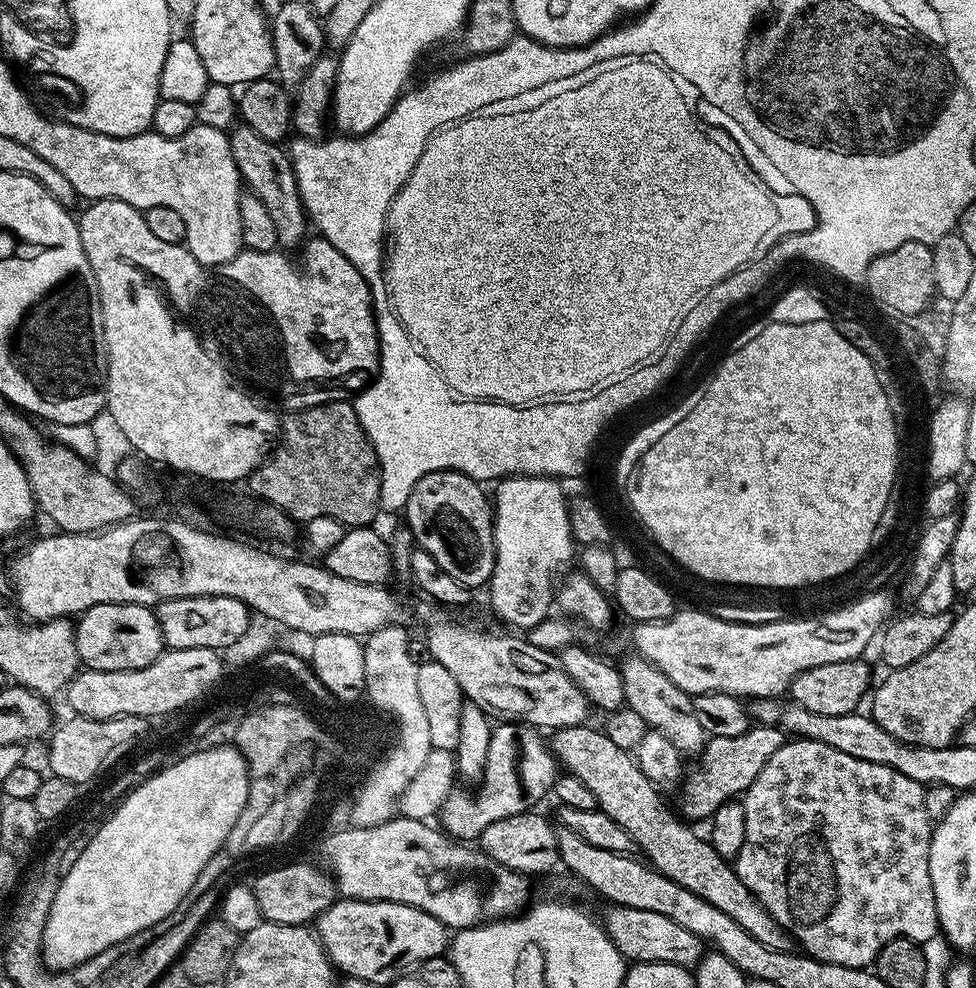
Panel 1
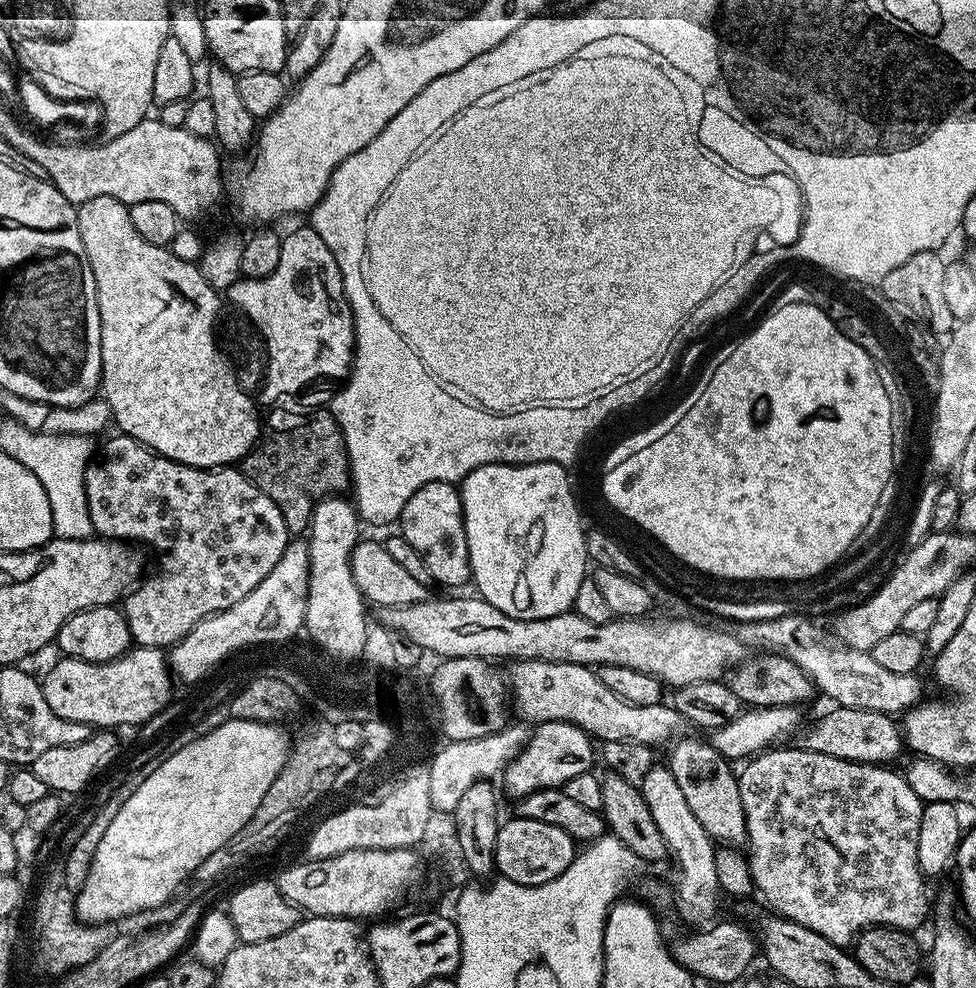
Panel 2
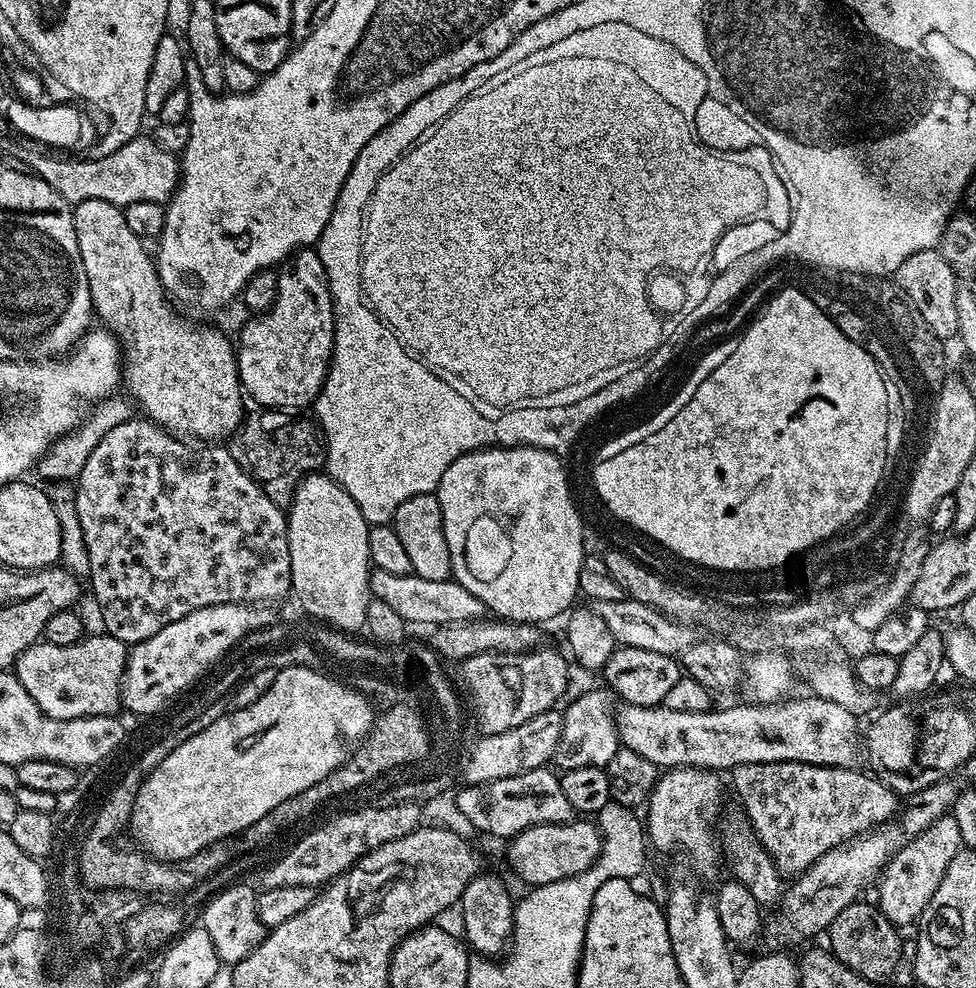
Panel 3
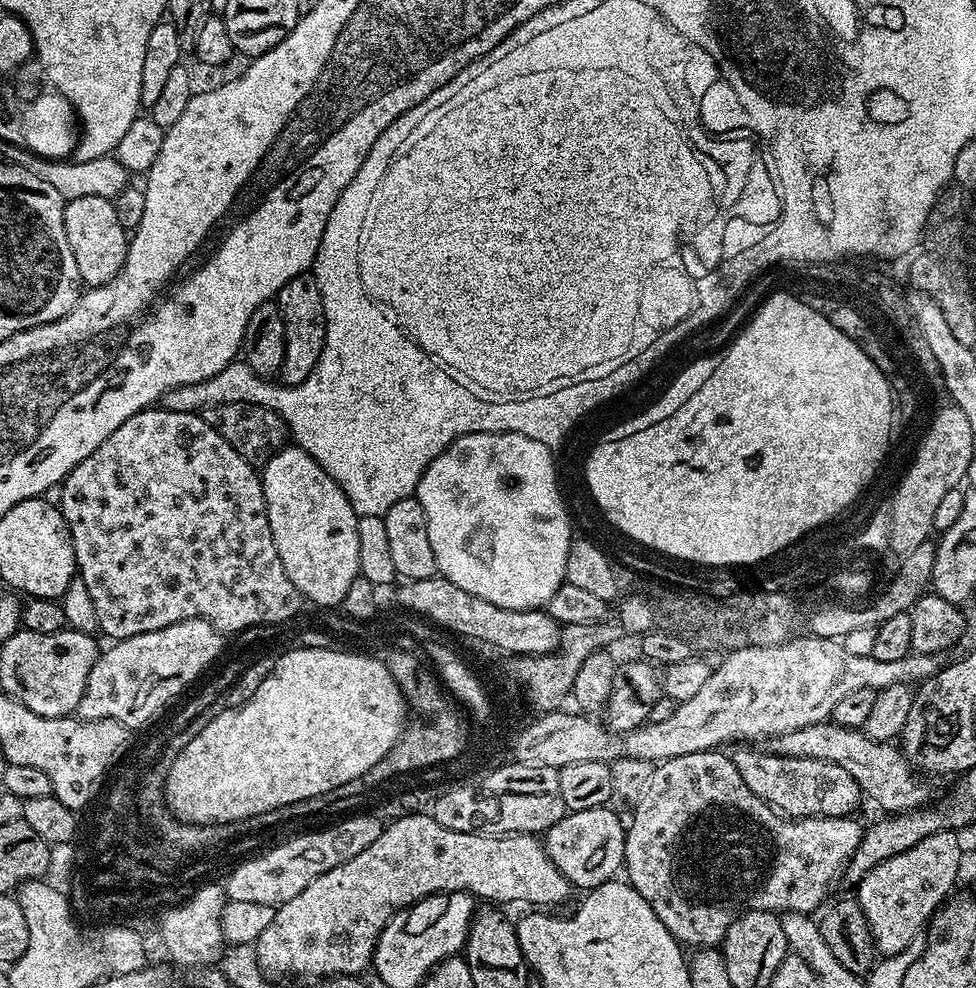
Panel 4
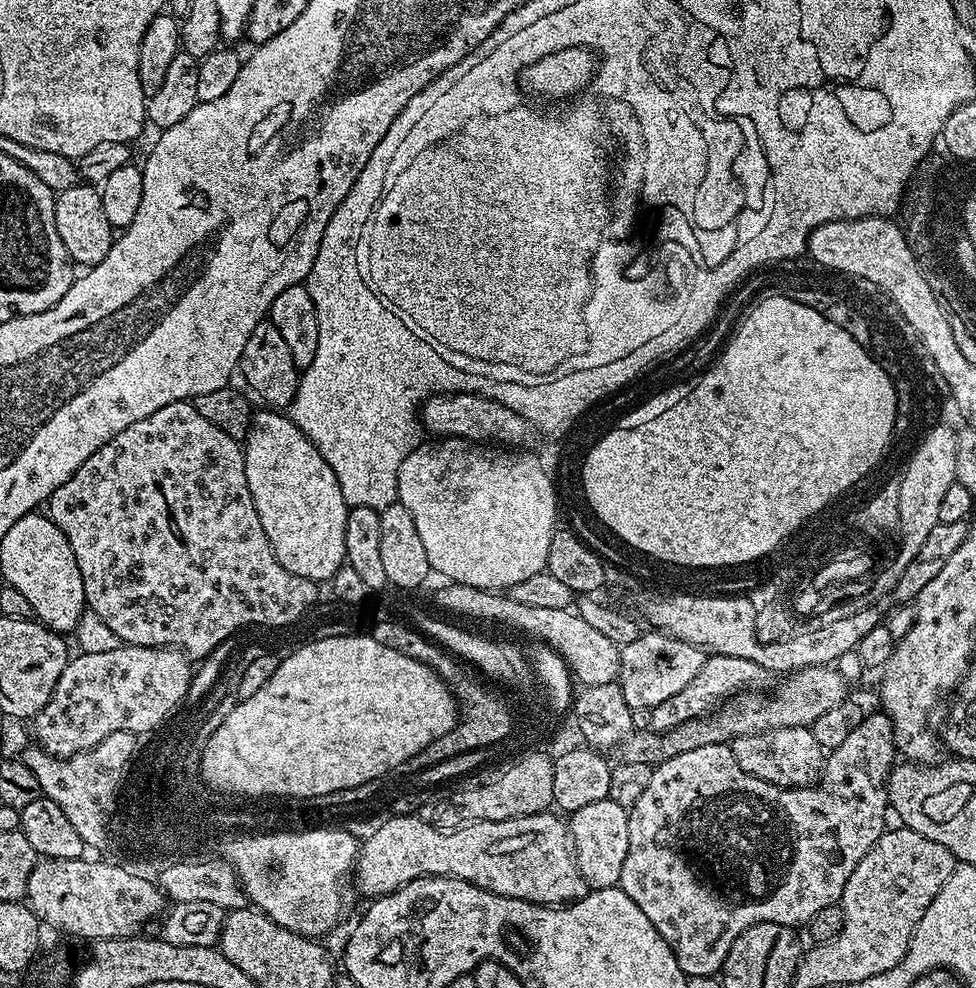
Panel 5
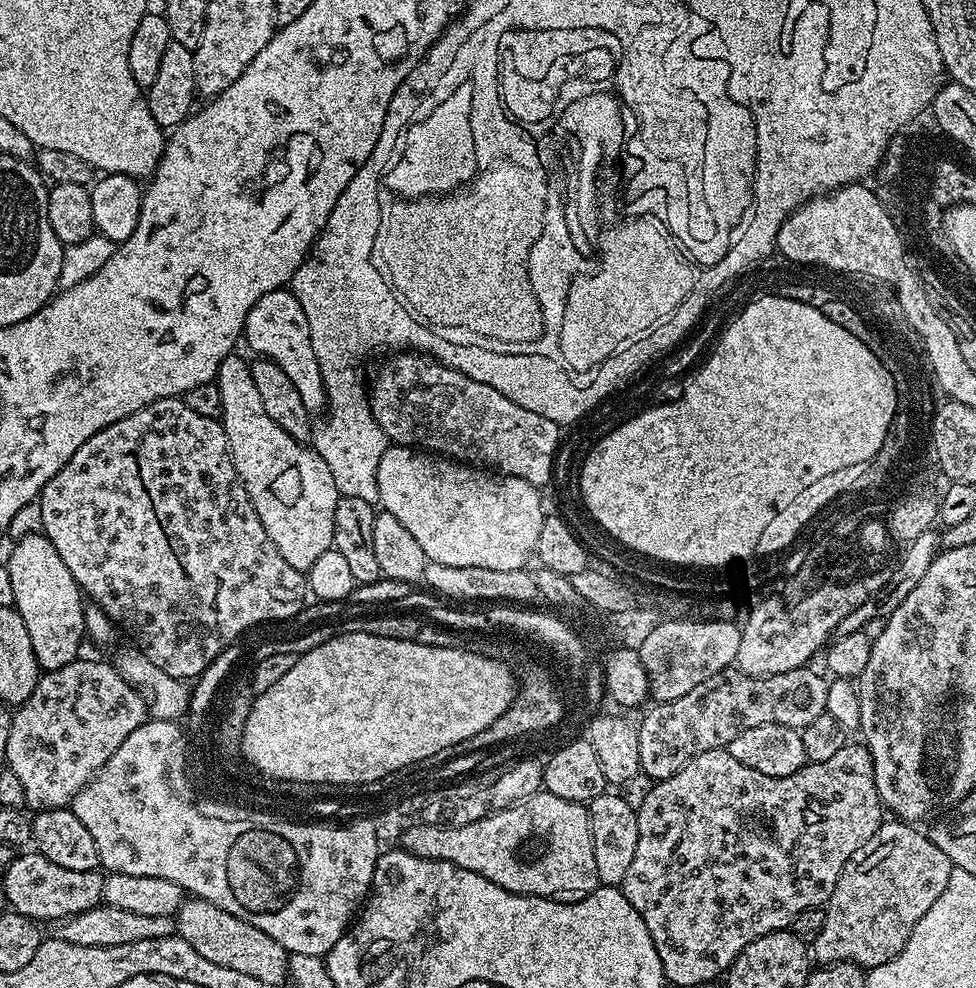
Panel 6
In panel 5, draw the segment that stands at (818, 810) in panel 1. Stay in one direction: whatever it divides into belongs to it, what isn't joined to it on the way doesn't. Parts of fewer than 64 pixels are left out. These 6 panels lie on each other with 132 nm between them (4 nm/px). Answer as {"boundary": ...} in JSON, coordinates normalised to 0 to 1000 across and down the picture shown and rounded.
{"boundary":[[[831,736],[786,737],[784,741],[753,746],[748,756],[756,775],[760,775],[764,783],[781,787],[781,791],[789,791],[798,798],[826,798],[835,794],[846,768],[845,758],[838,755]]]}

